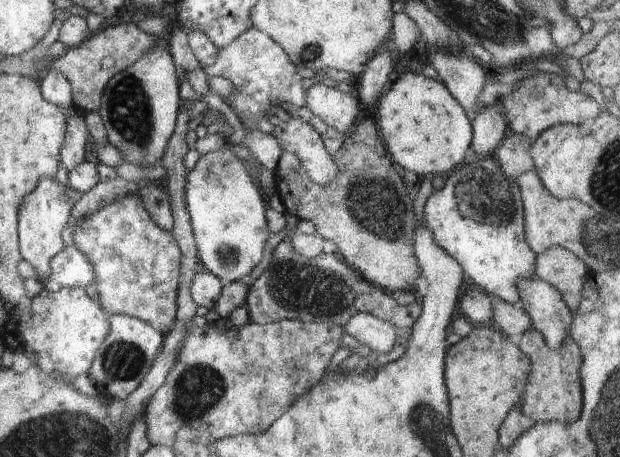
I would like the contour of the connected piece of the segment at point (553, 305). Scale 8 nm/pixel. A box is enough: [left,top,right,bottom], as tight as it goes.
[517,274,573,349]

